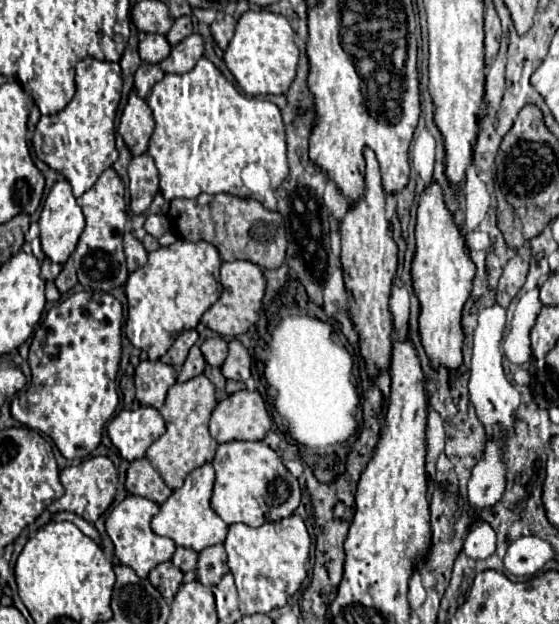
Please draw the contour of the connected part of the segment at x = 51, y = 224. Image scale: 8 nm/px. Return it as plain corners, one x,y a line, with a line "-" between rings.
57,180
55,186
51,188
45,206
41,210
41,218
39,218
39,228
41,228
41,248
47,254
47,258
51,262
57,264
65,264
67,258
75,252
75,246
79,242
79,236
85,228
85,218
83,212
79,208
79,204
75,202
75,196
71,192
71,186
67,180

